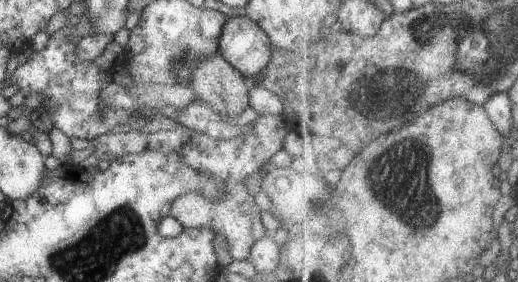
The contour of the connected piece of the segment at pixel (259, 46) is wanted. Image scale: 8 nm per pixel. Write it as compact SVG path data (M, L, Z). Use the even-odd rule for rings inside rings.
M245 16L228 18L219 34L217 52L244 77L254 80L273 56L267 33Z

